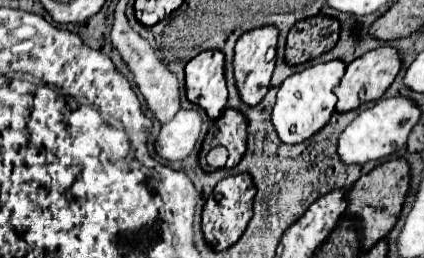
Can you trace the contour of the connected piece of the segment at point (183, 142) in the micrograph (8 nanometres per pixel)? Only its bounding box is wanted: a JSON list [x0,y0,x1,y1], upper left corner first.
[155,109,201,161]

